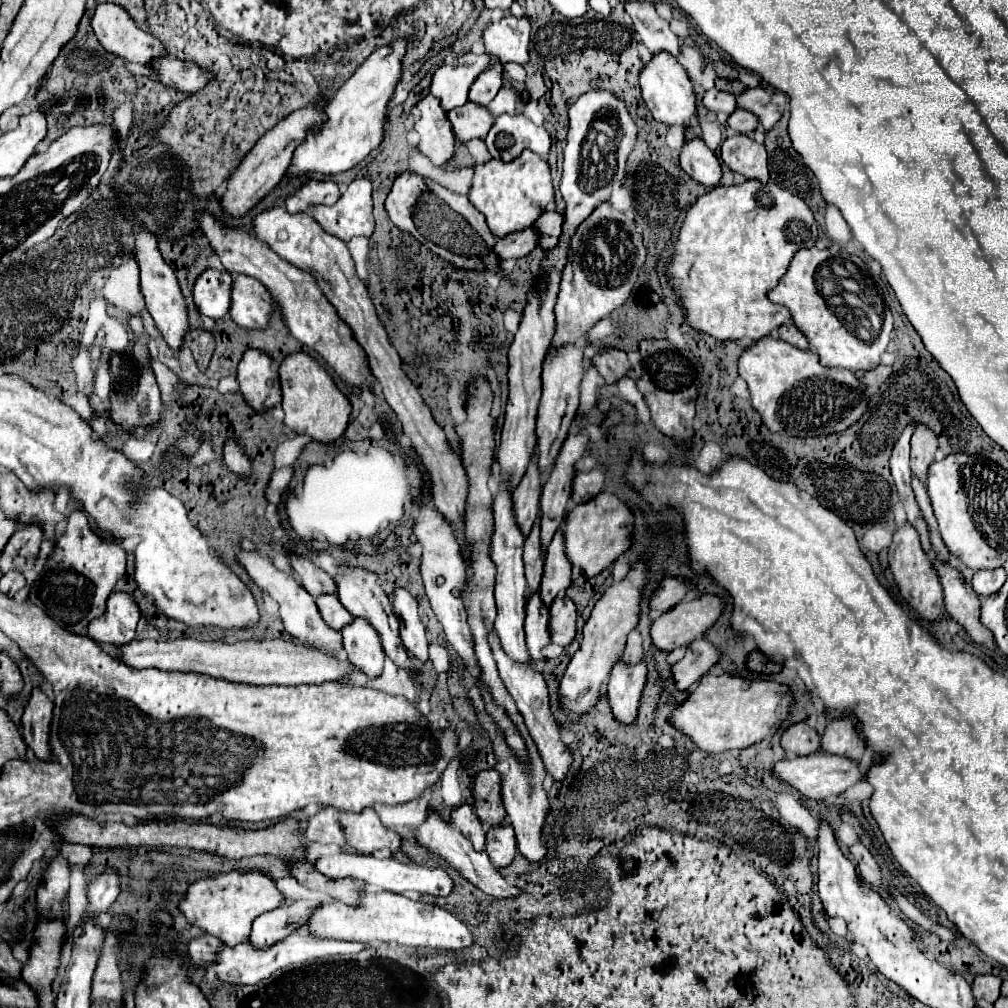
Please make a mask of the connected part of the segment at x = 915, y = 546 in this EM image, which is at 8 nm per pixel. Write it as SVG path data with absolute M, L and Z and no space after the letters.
M909 524L895 532L893 544L889 548L889 570L893 572L899 594L907 600L907 604L917 610L923 620L931 624L937 622L943 612L943 588L939 586L939 578L935 578L935 572L931 570L931 560L927 558L927 554L923 554L919 534Z

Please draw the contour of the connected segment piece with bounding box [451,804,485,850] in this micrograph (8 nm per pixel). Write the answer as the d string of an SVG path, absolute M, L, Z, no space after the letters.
M463 804L451 812L451 824L461 830L465 838L469 838L475 850L485 850L485 830L479 822L475 810L469 804Z

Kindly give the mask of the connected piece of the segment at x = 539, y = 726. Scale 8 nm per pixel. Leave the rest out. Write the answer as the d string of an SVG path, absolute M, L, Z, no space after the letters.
M495 630L489 632L489 646L491 646L491 652L493 652L493 658L497 662L497 668L499 668L499 676L503 678L509 694L515 698L517 702L517 708L521 712L521 716L525 718L525 726L531 734L531 738L535 740L537 744L537 750L541 754L541 760L545 764L545 770L547 774L553 776L553 780L557 782L563 782L569 774L569 768L573 764L573 756L571 756L571 750L569 746L563 742L561 738L561 726L557 724L557 720L553 718L551 714L551 706L549 706L549 690L547 690L547 682L543 678L541 672L535 670L535 660L529 658L529 662L515 662L511 660L505 652L503 652L503 646L499 642L499 636Z

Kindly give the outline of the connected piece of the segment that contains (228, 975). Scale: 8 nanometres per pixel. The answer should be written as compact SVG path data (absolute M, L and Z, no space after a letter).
M297 930L295 934L289 934L281 942L267 946L267 948L255 948L251 942L241 942L233 948L225 946L219 938L201 936L189 942L189 956L193 964L201 970L213 970L219 980L229 984L257 984L263 978L269 978L275 970L281 970L289 964L299 964L305 960L313 960L319 956L331 956L331 954L357 954L361 950L369 948L363 942L349 942L349 940L335 940L335 938L317 938L307 930Z

